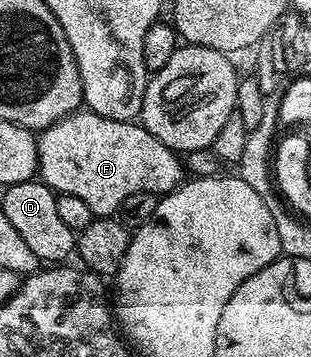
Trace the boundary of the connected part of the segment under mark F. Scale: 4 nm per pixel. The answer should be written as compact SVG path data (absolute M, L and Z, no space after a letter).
M87 109L73 111L71 115L62 117L45 131L39 132L36 153L38 175L42 182L61 195L82 197L82 201L90 205L92 214L96 217L115 216L122 201L126 201L130 193L145 191L163 197L186 179L186 168L181 156L162 141L158 141L158 137L154 137L154 133L150 133L139 122L110 121Z

